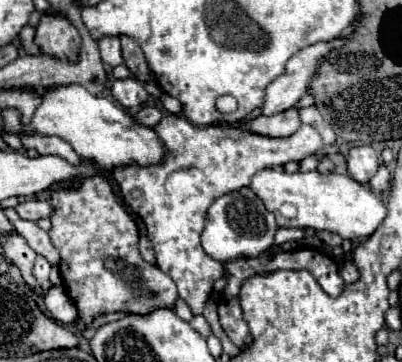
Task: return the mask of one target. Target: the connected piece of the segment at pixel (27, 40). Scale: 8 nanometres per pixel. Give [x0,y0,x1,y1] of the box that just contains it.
[18,26,40,54]

